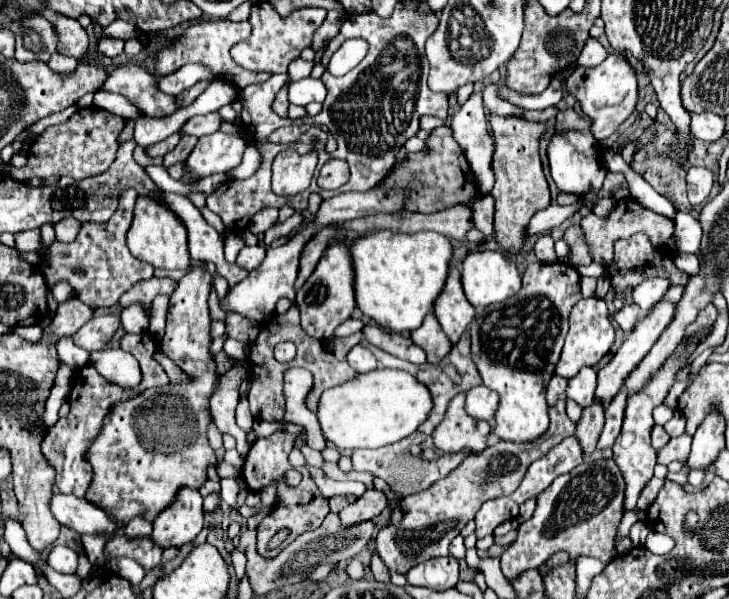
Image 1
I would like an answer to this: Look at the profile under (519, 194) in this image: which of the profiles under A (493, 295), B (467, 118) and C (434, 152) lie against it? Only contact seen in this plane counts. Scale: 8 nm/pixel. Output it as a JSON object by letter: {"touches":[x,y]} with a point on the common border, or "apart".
{"A":{"touches":[505,252]},"B":{"touches":[491,162]},"C":{"touches":[494,214]}}

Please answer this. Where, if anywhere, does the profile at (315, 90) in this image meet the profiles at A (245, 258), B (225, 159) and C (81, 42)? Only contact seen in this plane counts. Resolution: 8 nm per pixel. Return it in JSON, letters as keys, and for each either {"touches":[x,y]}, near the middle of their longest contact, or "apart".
{"A":"apart","B":"apart","C":"apart"}

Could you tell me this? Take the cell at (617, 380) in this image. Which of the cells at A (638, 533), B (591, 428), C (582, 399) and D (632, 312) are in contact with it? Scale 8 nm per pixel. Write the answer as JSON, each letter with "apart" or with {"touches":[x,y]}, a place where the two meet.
{"A":"apart","B":{"touches":[600,400]},"C":{"touches":[596,384]},"D":{"touches":[635,323]}}

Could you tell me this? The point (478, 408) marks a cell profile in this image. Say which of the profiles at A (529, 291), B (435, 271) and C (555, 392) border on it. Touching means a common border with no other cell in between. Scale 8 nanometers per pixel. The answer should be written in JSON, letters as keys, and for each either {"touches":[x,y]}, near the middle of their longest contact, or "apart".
{"A":{"touches":[498,399]},"B":"apart","C":"apart"}

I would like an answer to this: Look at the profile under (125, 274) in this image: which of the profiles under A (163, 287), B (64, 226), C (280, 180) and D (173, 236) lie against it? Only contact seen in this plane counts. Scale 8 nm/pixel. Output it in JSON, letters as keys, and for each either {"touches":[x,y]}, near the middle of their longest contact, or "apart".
{"A":{"touches":[132,284]},"B":{"touches":[73,241]},"C":"apart","D":{"touches":[126,239]}}

